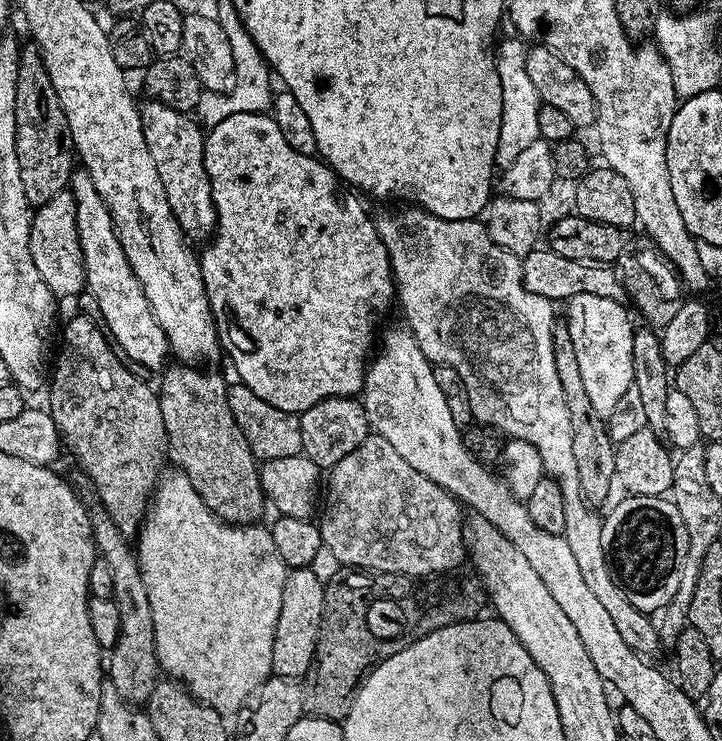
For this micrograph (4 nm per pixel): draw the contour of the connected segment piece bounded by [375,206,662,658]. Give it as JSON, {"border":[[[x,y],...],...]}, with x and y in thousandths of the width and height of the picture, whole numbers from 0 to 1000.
{"border":[[[560,278],[555,286],[532,286],[528,291],[519,293],[521,309],[529,321],[529,327],[537,339],[540,348],[540,359],[543,360],[543,375],[548,381],[547,404],[554,405],[554,416],[560,420],[562,441],[571,453],[579,462],[579,467],[584,472],[584,478],[593,486],[597,486],[600,493],[616,491],[629,499],[634,499],[634,510],[640,510],[640,516],[645,521],[645,537],[651,543],[651,553],[655,563],[666,574],[687,579],[688,583],[699,590],[722,594],[723,596],[734,596],[734,602],[740,602],[740,607],[745,607],[745,613],[751,621],[751,629],[755,638],[763,646],[773,650],[773,656],[778,661],[778,679],[781,692],[784,694],[784,715],[781,717],[781,730],[784,737],[789,737],[789,744],[795,748],[795,754],[801,762],[801,769],[806,773],[807,783],[812,784],[812,792],[823,800],[823,807],[828,807],[828,814],[839,822],[841,829],[850,839],[850,846],[855,848],[856,856],[861,856],[861,866],[867,866],[867,872],[873,872],[873,877],[878,877],[886,885],[903,888],[909,879],[916,879],[914,861],[910,853],[910,843],[906,841],[904,833],[896,826],[884,823],[884,818],[878,818],[878,812],[873,812],[870,800],[859,792],[856,784],[848,777],[845,764],[837,752],[834,742],[834,710],[837,709],[832,692],[821,682],[816,680],[813,672],[806,667],[806,650],[801,650],[801,628],[795,619],[795,607],[792,606],[789,563],[784,555],[784,543],[778,538],[778,520],[773,516],[773,499],[767,499],[767,462],[765,460],[765,440],[767,428],[765,428],[766,406],[756,402],[745,402],[745,397],[734,397],[734,391],[729,391],[729,386],[723,381],[723,367],[720,364],[722,347],[712,344],[711,340],[695,337],[695,332],[690,332],[679,321],[679,316],[670,309],[669,301],[663,296],[658,297],[619,297],[618,294],[607,294],[601,289],[589,286],[580,278]]]}

